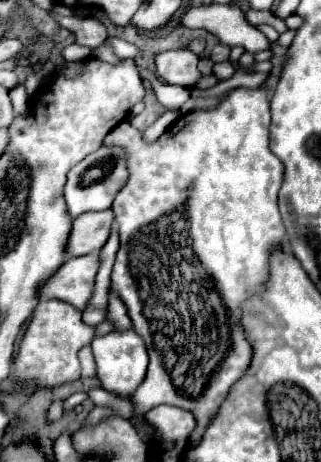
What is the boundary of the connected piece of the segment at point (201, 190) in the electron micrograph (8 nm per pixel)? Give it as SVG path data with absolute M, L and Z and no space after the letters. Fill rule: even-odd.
M232 89L226 93L224 101L220 103L220 107L212 109L212 111L194 111L194 113L186 113L182 115L172 129L168 127L168 131L164 131L164 135L160 139L156 139L154 143L144 143L142 141L142 133L138 129L134 129L128 121L122 121L118 127L114 127L106 137L104 137L104 145L106 147L120 147L124 149L124 153L128 155L128 183L120 189L118 197L114 199L112 211L116 215L118 221L118 233L120 233L120 251L116 255L116 263L112 269L112 291L124 301L128 315L132 319L132 325L136 329L136 333L140 333L146 341L146 349L150 355L150 365L144 377L144 383L136 389L132 403L136 407L136 411L140 415L148 413L152 407L156 405L176 405L182 407L190 413L194 413L198 427L194 429L194 435L190 437L192 443L198 443L202 439L202 433L206 431L210 419L218 413L218 407L222 405L222 401L226 399L230 387L246 373L248 365L250 365L250 345L246 341L244 329L240 327L240 303L252 295L254 291L258 291L264 283L264 279L268 279L268 251L274 245L284 245L286 243L286 231L278 213L278 191L284 179L284 163L280 163L280 159L270 153L268 149L268 125L270 125L270 103L266 99L266 91L264 89Z

